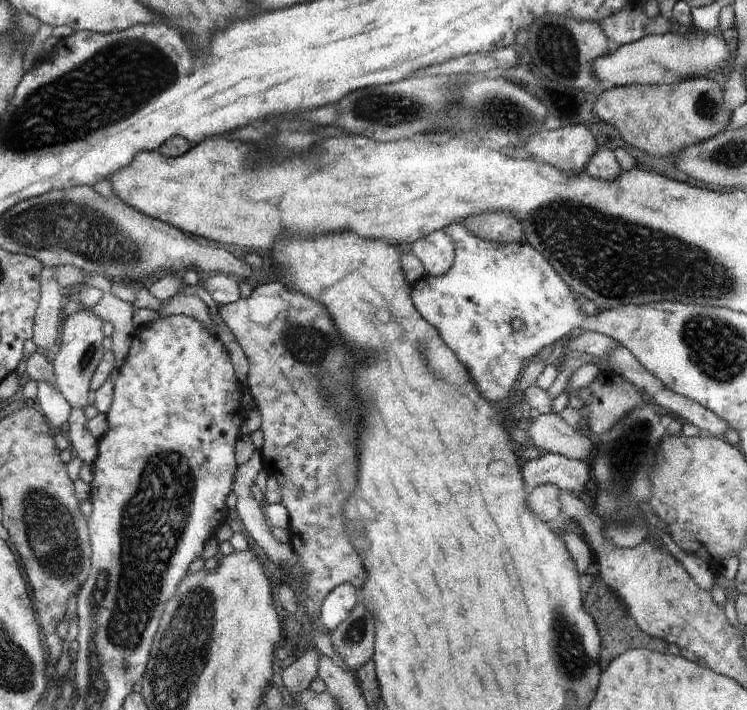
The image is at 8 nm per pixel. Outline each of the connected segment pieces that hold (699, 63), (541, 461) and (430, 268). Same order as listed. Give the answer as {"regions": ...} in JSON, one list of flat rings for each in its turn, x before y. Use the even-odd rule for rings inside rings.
{"regions":[[[700,32,649,35,634,43,620,46,614,54,596,58,591,63,591,74,598,83,611,82,617,86,677,83,687,77,701,75,722,80,722,66,730,58,722,33,702,35]],[[547,453,538,459,522,462,520,474,526,489,545,484,578,494,586,490,590,480,590,461,568,458,558,453]],[[435,231,406,248,416,255,426,269,427,276,444,276,453,266,455,249,452,240,443,232]]]}

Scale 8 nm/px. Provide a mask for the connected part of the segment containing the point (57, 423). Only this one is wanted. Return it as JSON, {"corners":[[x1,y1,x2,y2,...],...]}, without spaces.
{"corners":[[47,381,37,382,36,407,56,432,65,433,73,410,56,387]]}

